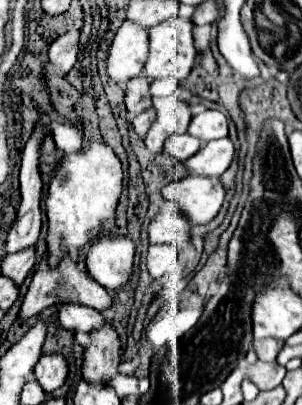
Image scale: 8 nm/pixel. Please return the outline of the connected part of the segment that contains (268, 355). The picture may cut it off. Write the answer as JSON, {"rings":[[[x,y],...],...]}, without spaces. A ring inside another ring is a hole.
{"rings":[[[258,339],[258,341],[254,341],[254,349],[258,353],[258,359],[266,361],[266,363],[275,361],[283,346],[284,342],[278,339]]]}

